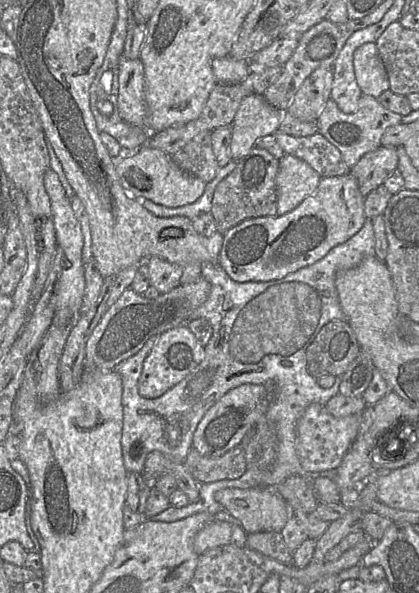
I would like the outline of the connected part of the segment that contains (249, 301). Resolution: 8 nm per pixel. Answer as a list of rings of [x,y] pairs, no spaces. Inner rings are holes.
[[[366,218],[362,228],[346,242],[332,248],[322,259],[303,267],[282,279],[267,282],[236,282],[223,270],[218,262],[201,263],[201,276],[211,286],[207,300],[190,315],[189,321],[204,318],[212,326],[212,336],[205,346],[203,360],[178,384],[170,388],[158,398],[145,398],[138,393],[138,379],[142,371],[143,362],[150,350],[159,340],[160,334],[151,336],[142,348],[133,356],[121,361],[114,367],[122,379],[122,407],[123,425],[121,436],[122,455],[127,472],[142,473],[147,455],[152,451],[160,451],[174,462],[184,463],[188,452],[192,448],[194,431],[204,414],[229,390],[245,383],[264,384],[274,383],[273,400],[266,411],[265,418],[273,428],[277,440],[276,459],[270,470],[246,468],[245,473],[237,479],[217,480],[199,485],[199,499],[182,508],[169,506],[163,512],[148,518],[153,521],[175,522],[197,513],[207,512],[215,515],[224,511],[224,507],[215,500],[215,493],[225,488],[272,488],[282,483],[292,475],[314,479],[322,476],[334,482],[336,469],[319,473],[307,472],[300,464],[296,451],[296,424],[305,409],[312,403],[326,405],[328,400],[339,393],[341,376],[336,376],[330,388],[322,388],[308,371],[306,350],[312,343],[320,329],[330,321],[346,320],[340,306],[336,289],[336,277],[341,271],[356,267],[368,256],[375,255],[375,237],[371,219]]]

